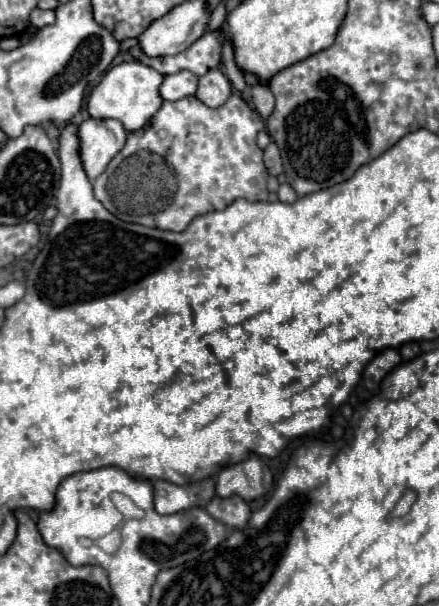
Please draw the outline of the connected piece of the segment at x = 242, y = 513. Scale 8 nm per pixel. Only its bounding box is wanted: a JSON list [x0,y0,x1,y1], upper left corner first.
[206,496,250,528]

